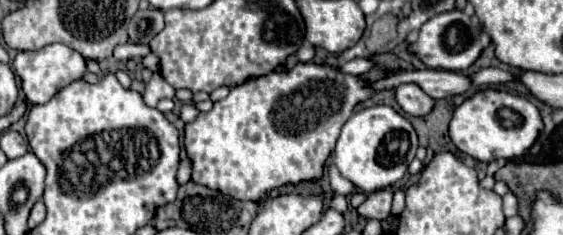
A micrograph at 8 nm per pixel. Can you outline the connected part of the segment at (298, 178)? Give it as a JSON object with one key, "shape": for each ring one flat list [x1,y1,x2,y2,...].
{"shape":[[298,61,292,69,280,73,268,73,254,81,248,81,230,91,230,95,218,103,208,113,200,113,192,123,184,127,184,147,186,157,192,165,192,181,206,185,214,191,230,195,240,201,260,201,270,191,284,185,298,185,302,181,320,181,324,175,326,159,330,157,342,125,350,119,354,107,372,99,384,89,396,89,402,83,416,83,432,99,444,99,468,91,472,85,464,73,436,71,436,69,386,69,384,77,378,81,366,81,356,75,342,73,330,65,302,63]]}

